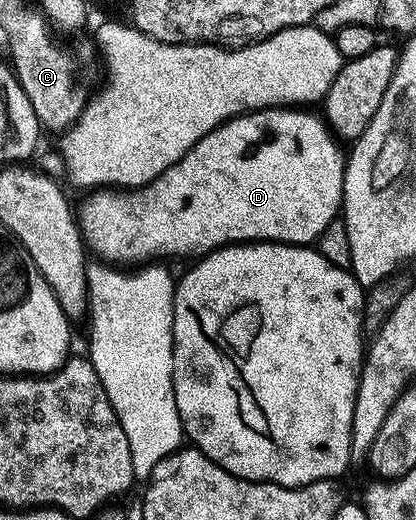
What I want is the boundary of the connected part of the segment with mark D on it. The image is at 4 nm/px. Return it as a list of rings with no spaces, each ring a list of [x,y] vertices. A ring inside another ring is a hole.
[[[272,107],[269,111],[255,111],[251,115],[240,115],[230,123],[225,123],[219,129],[215,129],[187,157],[183,157],[167,173],[163,173],[154,183],[148,183],[146,187],[136,189],[101,189],[79,207],[79,222],[81,233],[85,236],[86,244],[98,255],[98,260],[109,265],[129,265],[125,263],[137,263],[133,265],[145,265],[150,261],[169,261],[178,255],[181,259],[189,259],[192,255],[204,257],[221,250],[223,247],[234,245],[248,245],[250,243],[287,243],[290,245],[313,245],[321,238],[321,235],[338,222],[343,211],[345,201],[345,164],[346,152],[341,152],[342,144],[336,135],[329,130],[328,123],[320,114],[312,115],[309,109],[290,109],[288,107]]]

